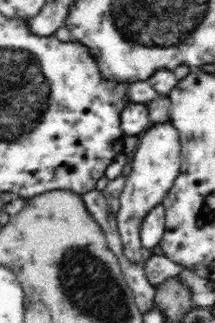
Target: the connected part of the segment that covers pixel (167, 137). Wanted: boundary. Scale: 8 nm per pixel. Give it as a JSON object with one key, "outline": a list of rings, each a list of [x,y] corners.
{"outline":[[[171,121],[152,124],[148,130],[140,134],[139,144],[135,150],[136,152],[133,152],[134,160],[131,162],[132,172],[126,177],[126,184],[123,186],[119,198],[120,210],[115,218],[126,258],[130,263],[142,265],[144,258],[141,251],[141,224],[150,210],[164,201],[165,194],[172,188],[173,182],[178,176],[181,166],[179,132]]]}

